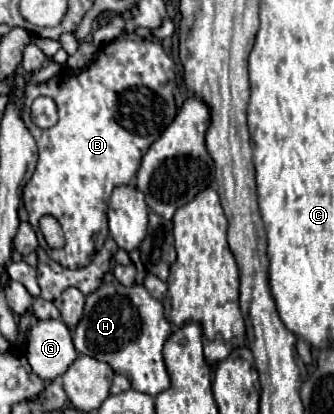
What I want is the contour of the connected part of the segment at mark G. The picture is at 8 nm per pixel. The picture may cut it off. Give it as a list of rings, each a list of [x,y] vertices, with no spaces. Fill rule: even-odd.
[[[39,320],[27,332],[27,360],[41,380],[55,380],[75,362],[71,332],[61,320]]]

